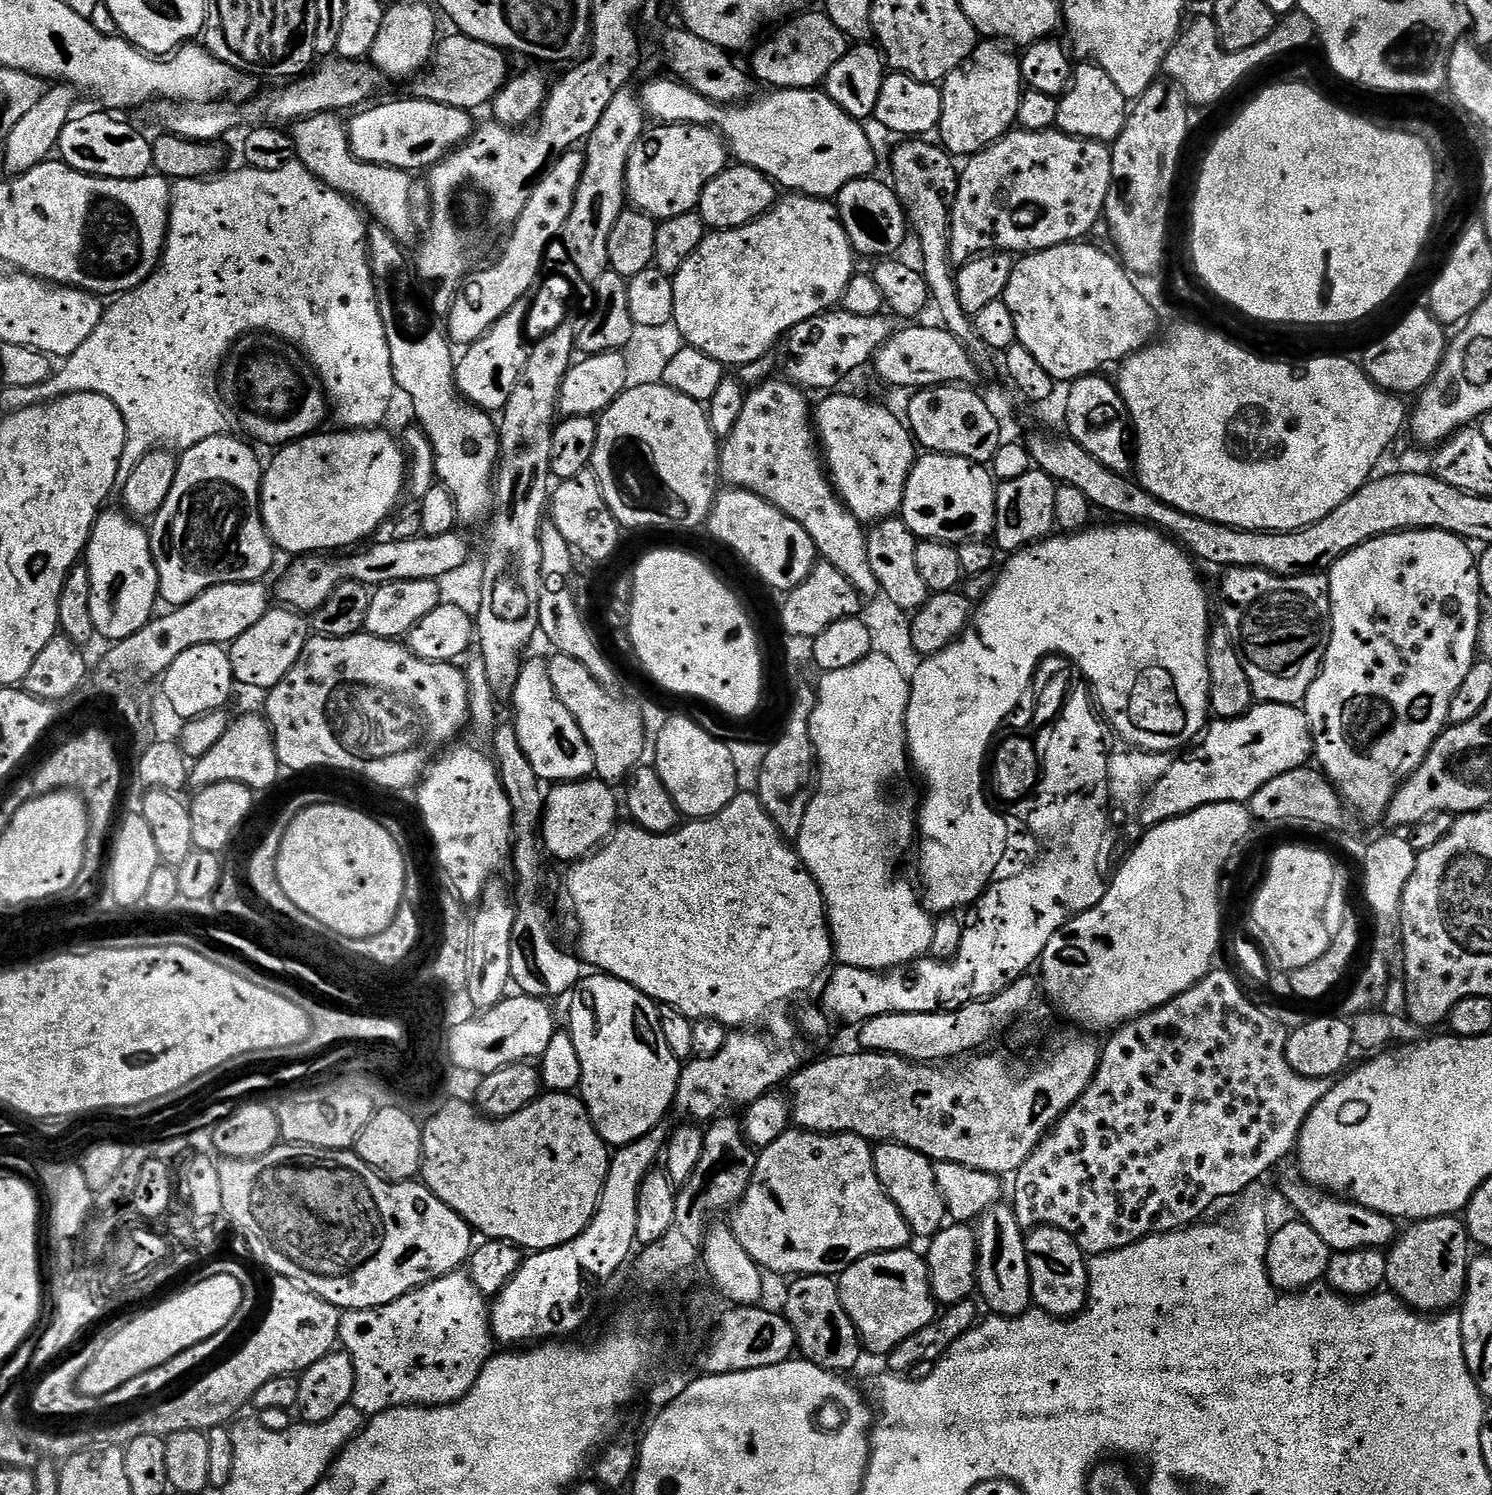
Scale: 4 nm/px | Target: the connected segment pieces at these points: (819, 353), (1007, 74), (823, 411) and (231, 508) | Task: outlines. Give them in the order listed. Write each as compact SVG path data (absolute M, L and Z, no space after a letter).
M829 310L794 326L779 345L779 371L788 383L809 393L836 390L851 372L873 363L876 351L891 338L894 325L887 315L850 314Z
M992 42L977 43L974 51L958 67L950 70L942 82L942 118L938 140L944 151L953 157L975 156L1013 131L1022 81L1019 59L1015 55L1012 57L1007 50L1007 47Z
M828 394L823 397L824 400L814 408L814 431L818 437L819 447L822 449L822 460L826 465L826 471L832 481L833 488L836 489L836 494L840 501L847 506L850 514L854 514L854 518L858 518L860 523L865 526L875 526L882 520L893 519L904 507L904 491L906 490L906 482L910 470L916 465L918 459L918 445L905 421L900 420L888 408L883 408L880 404L871 404L868 400L863 400L860 396L836 396L840 394Z
M225 434L183 449L174 486L151 517L148 537L158 570L159 599L168 606L190 602L214 586L263 581L272 568L274 545L260 513L262 463L244 440Z

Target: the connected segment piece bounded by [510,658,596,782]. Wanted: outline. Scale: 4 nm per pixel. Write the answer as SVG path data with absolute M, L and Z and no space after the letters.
M525 659L521 663L518 686L511 694L510 703L516 707L514 727L522 754L530 758L530 766L534 766L534 774L538 774L541 781L586 780L595 773L594 754L582 730L578 730L578 722L574 722L566 706L562 706L558 694L554 694L547 659Z

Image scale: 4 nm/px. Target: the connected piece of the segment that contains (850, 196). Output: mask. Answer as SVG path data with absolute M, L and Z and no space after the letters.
M865 178L850 182L834 197L836 210L840 214L840 225L852 243L853 253L875 258L892 258L904 244L904 239L909 239L910 225L900 203L899 196L887 183L884 184L877 178Z

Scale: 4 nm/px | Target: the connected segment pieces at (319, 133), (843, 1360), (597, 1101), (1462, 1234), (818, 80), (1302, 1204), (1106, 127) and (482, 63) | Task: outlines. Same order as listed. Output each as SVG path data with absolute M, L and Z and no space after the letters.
M323 112L317 116L306 116L303 120L295 121L293 128L296 129L291 129L290 132L295 159L307 166L326 186L341 192L355 202L369 217L372 215L376 219L373 221L379 227L385 228L393 238L407 242L416 232L416 220L412 217L412 180L408 177L411 175L399 168L387 168L381 164L363 164L350 150L348 130L345 121L343 119L340 121L340 118L339 115Z
M798 1276L789 1284L782 1315L794 1328L799 1355L827 1372L848 1374L860 1360L862 1345L850 1314L842 1306L839 1283L830 1276Z
M588 974L577 982L568 1002L566 1030L572 1035L574 1050L578 1050L578 1062L582 1062L578 1095L588 1108L596 1133L604 1139L605 1144L619 1146L653 1132L663 1121L660 1119L667 1114L668 1108L670 1112L673 1107L682 1067L681 1061L670 1054L666 1038L662 1038L660 1008L656 1001L624 980L607 974Z
M1459 1215L1439 1216L1418 1220L1407 1225L1387 1253L1386 1284L1392 1295L1408 1305L1417 1314L1439 1314L1455 1309L1464 1299L1464 1287L1468 1281L1468 1244L1470 1237L1465 1221Z
M808 10L803 14L793 15L784 26L777 36L770 37L760 49L757 47L751 53L753 54L751 75L761 85L772 84L768 86L776 90L819 89L830 70L834 68L834 62L838 62L848 53L850 47L848 37L820 10Z
M1303 1179L1288 1180L1284 1184L1284 1196L1288 1199L1288 1204L1293 1208L1295 1215L1304 1223L1309 1224L1318 1235L1321 1236L1322 1242L1332 1249L1333 1253L1337 1252L1361 1252L1363 1248L1387 1249L1389 1245L1397 1239L1398 1224L1395 1219L1383 1216L1378 1210L1370 1210L1366 1206L1352 1204L1349 1200L1341 1200L1339 1196L1330 1196L1319 1190L1313 1190L1305 1184Z
M1080 62L1072 69L1072 83L1067 92L1059 97L1058 118L1056 128L1067 134L1083 140L1097 140L1111 145L1113 140L1122 134L1126 126L1126 118L1130 111L1130 102L1114 86L1110 74L1096 64Z
M463 34L455 35L445 40L443 37L437 43L431 64L415 77L411 95L417 100L429 100L465 110L477 110L483 104L484 107L491 105L505 80L509 79L509 57L486 42L478 42Z

